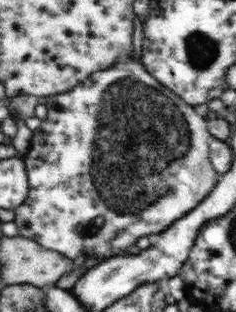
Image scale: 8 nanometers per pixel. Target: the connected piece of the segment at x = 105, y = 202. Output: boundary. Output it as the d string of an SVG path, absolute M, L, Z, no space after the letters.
M127 55L121 57L118 62L112 63L110 67L102 71L96 71L89 75L88 79L80 82L70 91L54 94L46 97L46 117L41 120L40 125L33 130L33 138L29 151L24 155L23 160L28 174L29 192L25 203L16 208L16 226L18 235L32 239L41 247L50 251L56 251L65 255L66 258L74 259L84 252L91 257L126 257L128 247L135 245L140 237L156 236L163 234L168 227L172 226L178 219L184 218L192 209L199 206L203 199L214 189L220 179L210 161L211 133L207 126L206 117L200 116L194 107L188 105L180 96L162 85L152 74L148 73L141 56Z

